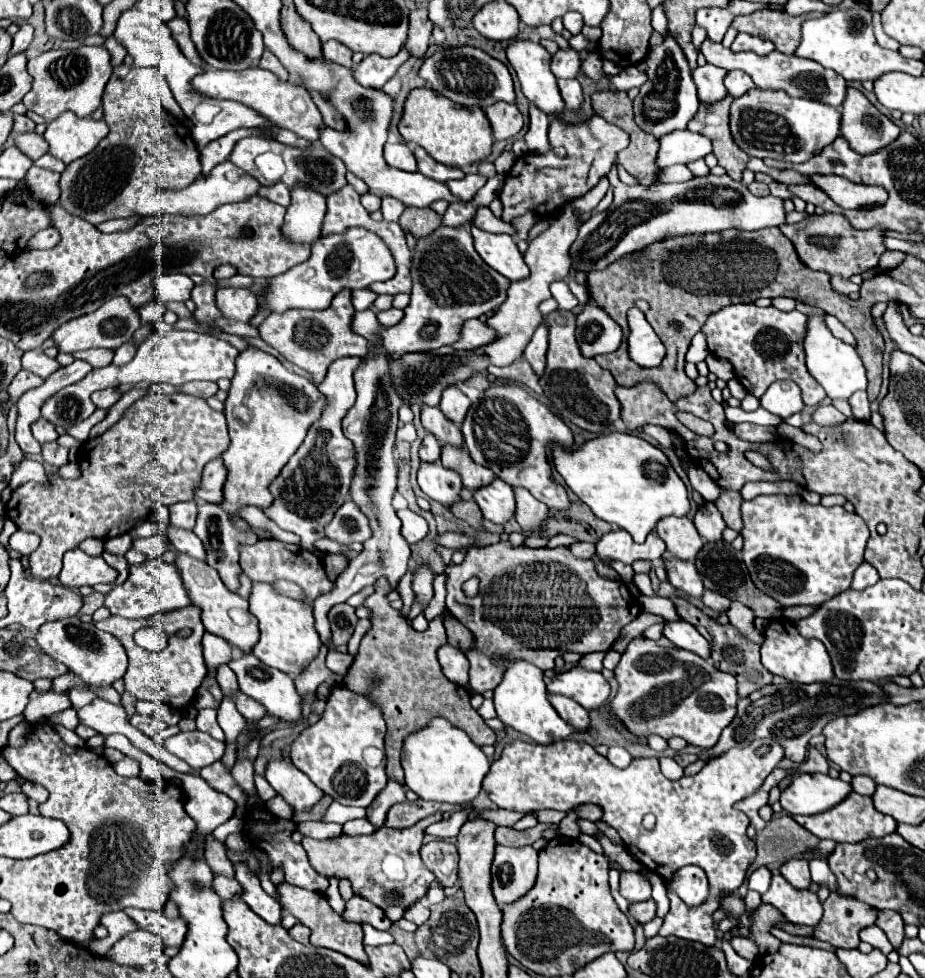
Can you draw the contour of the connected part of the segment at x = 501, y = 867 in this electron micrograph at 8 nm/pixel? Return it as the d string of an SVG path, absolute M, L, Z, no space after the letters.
M496 846L492 862L492 892L498 906L518 900L532 888L538 872L538 852L532 846Z

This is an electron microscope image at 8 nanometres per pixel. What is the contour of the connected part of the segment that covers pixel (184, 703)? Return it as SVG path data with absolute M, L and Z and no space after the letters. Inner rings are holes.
M186 606L180 610L172 610L172 612L164 612L164 614L156 614L152 616L152 624L158 628L164 628L168 634L168 646L160 652L152 652L148 654L148 650L142 650L140 646L134 644L134 632L150 626L150 618L144 620L126 620L122 616L110 616L106 620L94 622L94 626L98 630L106 630L110 634L116 634L116 638L120 638L120 644L126 648L128 654L128 672L124 674L124 686L126 692L130 692L136 700L148 700L148 702L164 702L174 710L186 710L192 706L196 690L200 688L202 680L208 674L208 668L204 664L204 656L202 656L202 634L204 634L204 624L200 620L200 610ZM182 628L190 628L192 634L188 638L176 638L176 632Z

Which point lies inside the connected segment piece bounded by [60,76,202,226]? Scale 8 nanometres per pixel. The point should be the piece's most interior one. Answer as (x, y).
(146, 145)

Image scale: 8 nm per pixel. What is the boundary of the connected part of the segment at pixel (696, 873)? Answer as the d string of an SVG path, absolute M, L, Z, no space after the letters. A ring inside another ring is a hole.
M700 866L678 868L666 882L666 890L674 892L684 900L684 904L696 908L710 896L710 882Z

